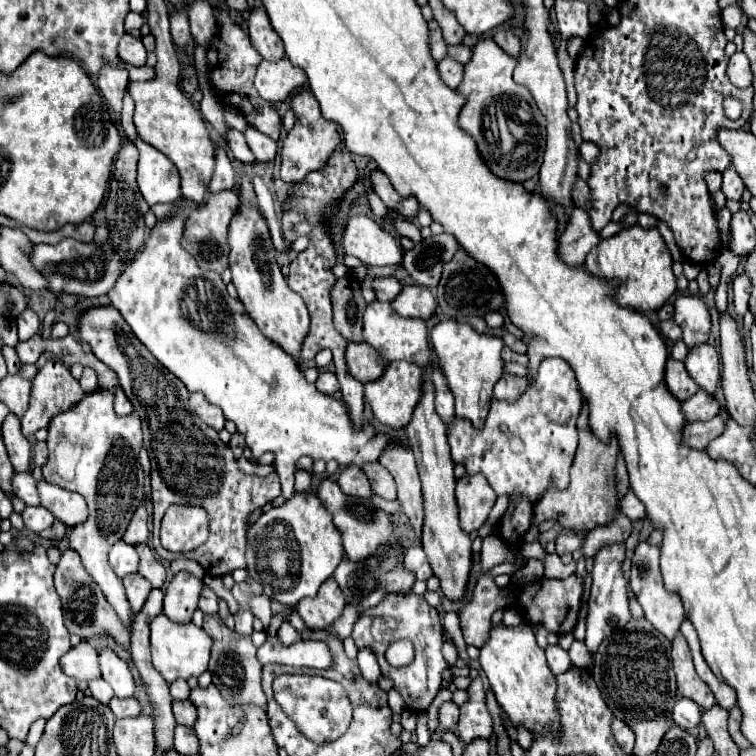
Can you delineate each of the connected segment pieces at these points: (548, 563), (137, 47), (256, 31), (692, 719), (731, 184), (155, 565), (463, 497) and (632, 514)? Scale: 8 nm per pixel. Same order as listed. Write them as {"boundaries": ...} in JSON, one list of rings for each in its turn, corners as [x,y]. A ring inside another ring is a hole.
{"boundaries":[[[[549,554],[545,558],[545,576],[571,576],[575,572],[575,562],[563,564],[559,554]]],[[[125,34],[119,42],[119,56],[127,62],[127,64],[135,64],[135,66],[143,66],[147,60],[147,52],[141,44],[141,40],[133,38],[131,34]]],[[[255,8],[249,16],[249,36],[257,52],[269,60],[277,62],[285,56],[285,50],[281,50],[281,40],[277,34],[273,34],[273,26],[269,26],[269,18],[265,18],[265,8]]],[[[679,696],[673,706],[673,722],[685,730],[691,730],[699,724],[699,718],[701,718],[701,708],[697,706],[697,702]]],[[[727,168],[727,170],[723,172],[723,186],[721,186],[721,192],[725,194],[725,198],[739,202],[743,190],[745,190],[745,184],[743,184],[743,180],[739,178],[739,174],[737,174],[733,168]]],[[[137,544],[135,550],[141,558],[141,562],[139,562],[141,576],[147,578],[153,588],[161,588],[165,584],[165,566],[155,558],[153,550],[147,544]]],[[[463,474],[463,478],[457,480],[455,498],[459,506],[461,528],[465,532],[473,532],[479,530],[479,526],[487,520],[497,494],[493,492],[485,476]]],[[[632,490],[620,500],[620,510],[631,521],[641,519],[645,516],[645,506],[635,496]]]]}

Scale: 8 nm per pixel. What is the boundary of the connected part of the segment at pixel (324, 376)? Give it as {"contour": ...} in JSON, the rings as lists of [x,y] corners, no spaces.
{"contour":[[[321,372],[315,386],[319,392],[323,392],[327,396],[335,396],[339,392],[339,382],[337,382],[335,374],[331,374],[331,372]]]}

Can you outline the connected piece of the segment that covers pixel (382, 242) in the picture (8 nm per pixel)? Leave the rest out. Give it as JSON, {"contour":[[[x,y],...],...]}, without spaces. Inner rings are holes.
{"contour":[[[351,216],[341,234],[345,254],[359,258],[363,264],[385,266],[401,262],[399,242],[369,216]]]}

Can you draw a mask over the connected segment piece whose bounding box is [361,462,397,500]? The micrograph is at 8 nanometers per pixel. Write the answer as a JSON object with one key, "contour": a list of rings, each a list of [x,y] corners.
{"contour":[[[367,462],[365,466],[361,466],[361,470],[367,474],[373,492],[385,500],[395,500],[397,490],[395,490],[395,482],[393,476],[379,464],[379,462]]]}

